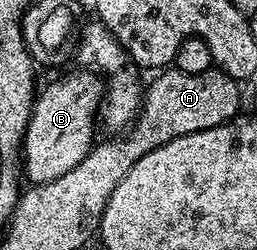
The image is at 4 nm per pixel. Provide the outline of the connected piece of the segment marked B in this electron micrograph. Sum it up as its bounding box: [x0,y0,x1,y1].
[22,71,104,185]

